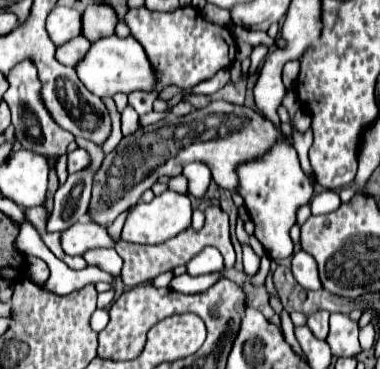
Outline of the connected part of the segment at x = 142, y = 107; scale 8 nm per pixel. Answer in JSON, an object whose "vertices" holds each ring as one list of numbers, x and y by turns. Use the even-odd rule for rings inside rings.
{"vertices":[[158,84,152,92,132,92,130,96,128,96,128,104,138,112,138,114,146,114,146,112,150,112,152,110,152,102,156,100,156,96,158,96,158,92,164,88,166,84]]}

